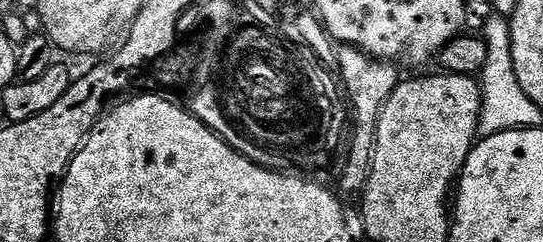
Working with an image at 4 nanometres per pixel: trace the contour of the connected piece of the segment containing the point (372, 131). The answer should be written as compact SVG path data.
M340 45L336 50L335 68L340 69L338 77L342 82L343 92L345 94L348 92L352 96L351 112L352 109L356 112L356 134L352 137L352 150L348 153L348 162L344 165L344 173L348 177L367 179L370 175L372 156L376 150L376 124L380 118L380 112L402 80L402 74L395 69L396 67L393 62L369 57L368 54L352 45Z

